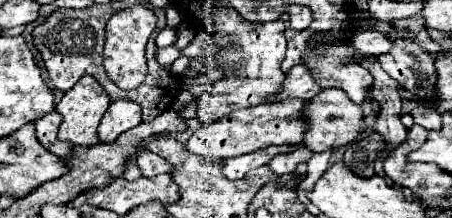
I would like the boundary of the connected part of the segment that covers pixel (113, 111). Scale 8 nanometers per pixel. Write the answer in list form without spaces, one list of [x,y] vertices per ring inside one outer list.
[[[113,101],[103,115],[97,135],[101,143],[111,143],[115,141],[121,133],[125,133],[131,127],[137,127],[141,123],[141,107],[133,101]]]

